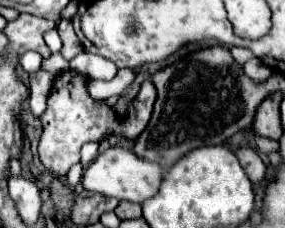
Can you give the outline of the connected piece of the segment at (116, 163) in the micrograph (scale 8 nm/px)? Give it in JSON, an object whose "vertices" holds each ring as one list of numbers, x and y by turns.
{"vertices":[[113,146,109,150,105,150,103,154,99,154,89,168,83,174,83,188,101,196,111,196,117,200,127,200,127,202,135,202,135,204,143,204,145,200,153,198,161,186,161,180,165,176,165,170,161,168,161,164,145,160,141,156,137,156,133,150,123,148,123,146]]}

